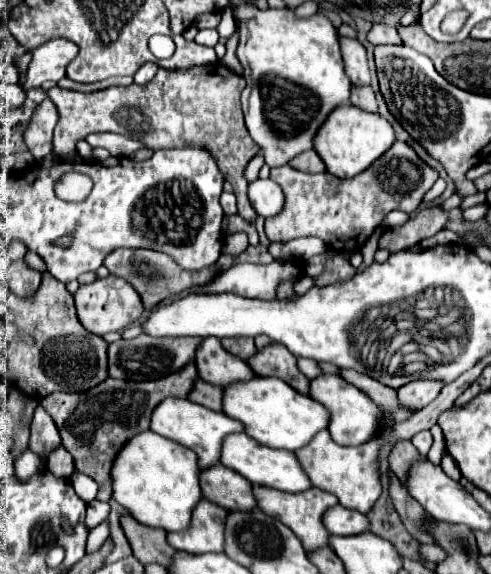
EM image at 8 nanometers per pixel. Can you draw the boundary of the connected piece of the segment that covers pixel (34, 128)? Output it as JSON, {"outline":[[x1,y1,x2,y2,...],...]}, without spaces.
{"outline":[[45,98,35,108,27,130,23,132,23,140,35,160,43,160,51,154,55,124,57,124,57,108,49,98]]}

